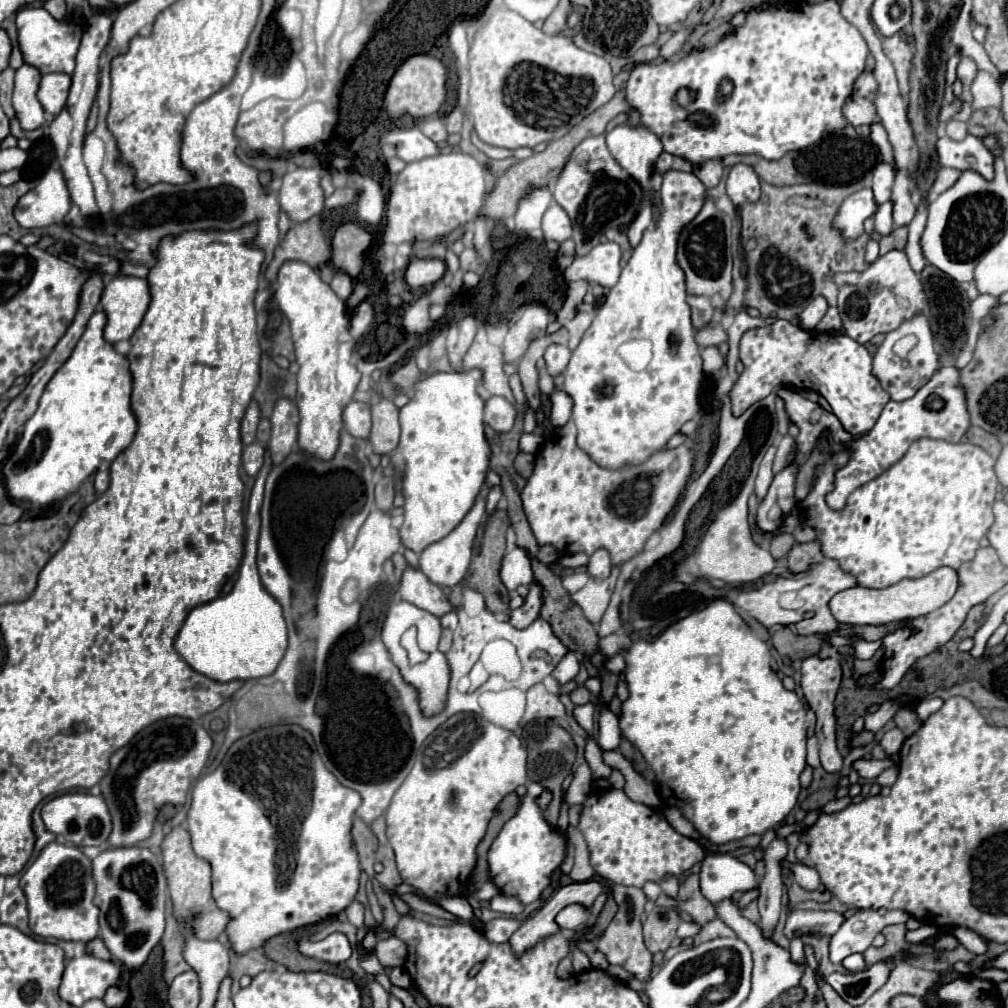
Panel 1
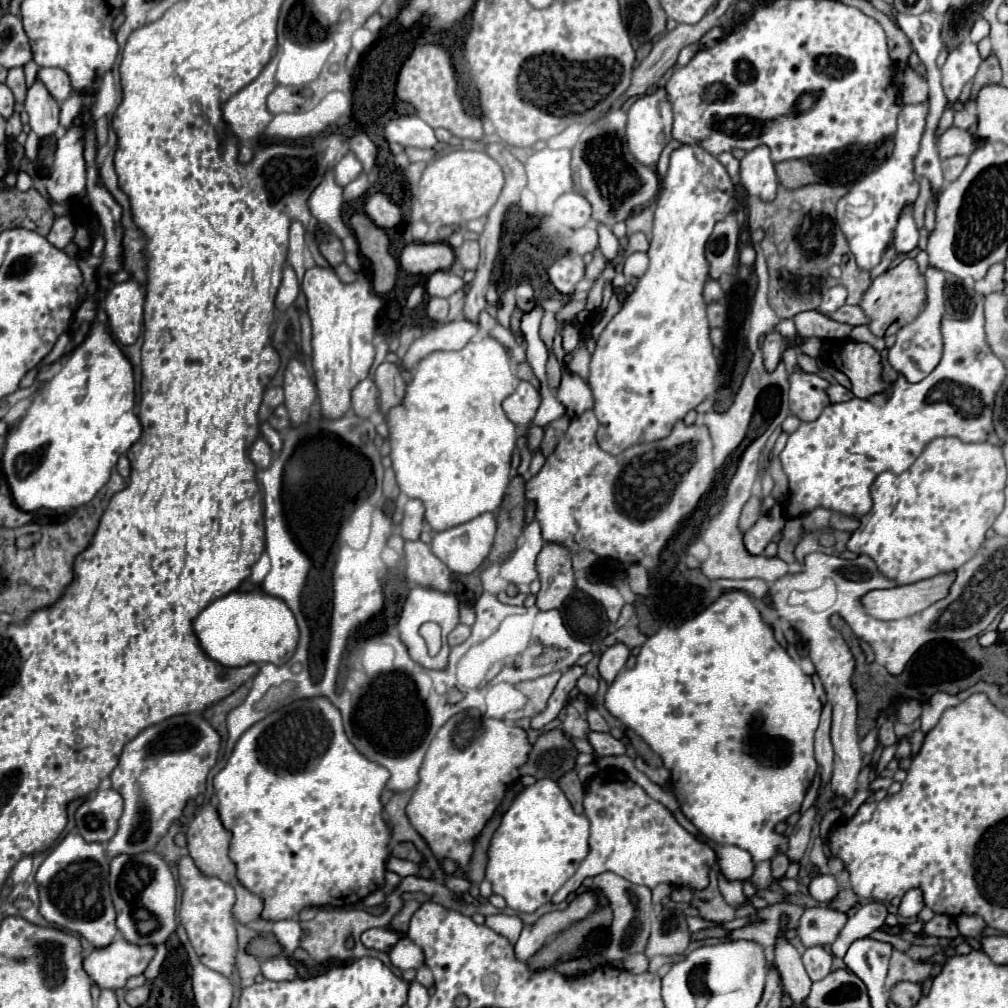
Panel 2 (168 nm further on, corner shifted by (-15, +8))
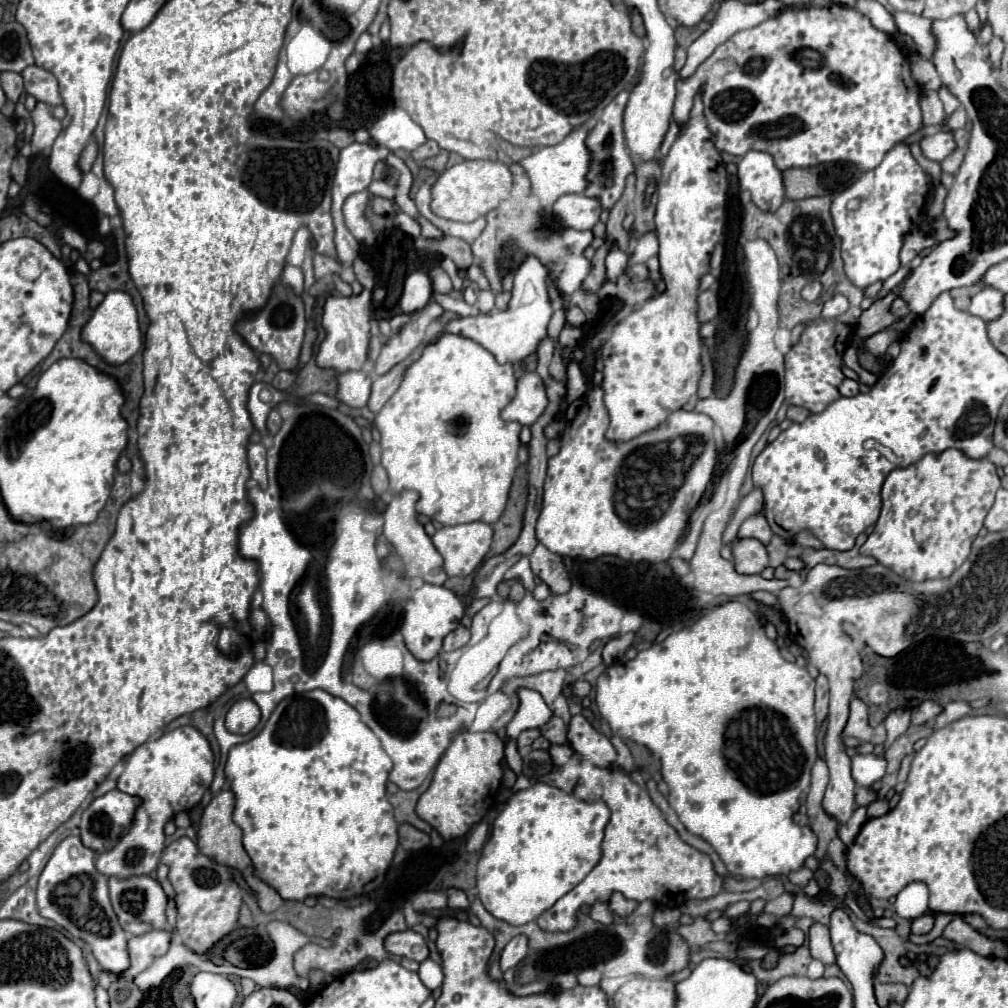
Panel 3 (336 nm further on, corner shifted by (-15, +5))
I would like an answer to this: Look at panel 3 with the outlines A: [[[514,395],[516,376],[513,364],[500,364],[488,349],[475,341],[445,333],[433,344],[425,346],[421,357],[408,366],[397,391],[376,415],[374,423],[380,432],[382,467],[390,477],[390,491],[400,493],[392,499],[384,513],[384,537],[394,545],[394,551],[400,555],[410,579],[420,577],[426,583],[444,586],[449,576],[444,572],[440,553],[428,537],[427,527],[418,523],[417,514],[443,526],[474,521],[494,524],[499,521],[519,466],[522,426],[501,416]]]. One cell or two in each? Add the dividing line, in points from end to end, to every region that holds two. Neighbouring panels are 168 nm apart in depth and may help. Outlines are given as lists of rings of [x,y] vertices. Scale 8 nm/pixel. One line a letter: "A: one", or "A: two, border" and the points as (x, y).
A: two, border (399, 492), (402, 489), (409, 489), (418, 495), (414, 503), (417, 513)

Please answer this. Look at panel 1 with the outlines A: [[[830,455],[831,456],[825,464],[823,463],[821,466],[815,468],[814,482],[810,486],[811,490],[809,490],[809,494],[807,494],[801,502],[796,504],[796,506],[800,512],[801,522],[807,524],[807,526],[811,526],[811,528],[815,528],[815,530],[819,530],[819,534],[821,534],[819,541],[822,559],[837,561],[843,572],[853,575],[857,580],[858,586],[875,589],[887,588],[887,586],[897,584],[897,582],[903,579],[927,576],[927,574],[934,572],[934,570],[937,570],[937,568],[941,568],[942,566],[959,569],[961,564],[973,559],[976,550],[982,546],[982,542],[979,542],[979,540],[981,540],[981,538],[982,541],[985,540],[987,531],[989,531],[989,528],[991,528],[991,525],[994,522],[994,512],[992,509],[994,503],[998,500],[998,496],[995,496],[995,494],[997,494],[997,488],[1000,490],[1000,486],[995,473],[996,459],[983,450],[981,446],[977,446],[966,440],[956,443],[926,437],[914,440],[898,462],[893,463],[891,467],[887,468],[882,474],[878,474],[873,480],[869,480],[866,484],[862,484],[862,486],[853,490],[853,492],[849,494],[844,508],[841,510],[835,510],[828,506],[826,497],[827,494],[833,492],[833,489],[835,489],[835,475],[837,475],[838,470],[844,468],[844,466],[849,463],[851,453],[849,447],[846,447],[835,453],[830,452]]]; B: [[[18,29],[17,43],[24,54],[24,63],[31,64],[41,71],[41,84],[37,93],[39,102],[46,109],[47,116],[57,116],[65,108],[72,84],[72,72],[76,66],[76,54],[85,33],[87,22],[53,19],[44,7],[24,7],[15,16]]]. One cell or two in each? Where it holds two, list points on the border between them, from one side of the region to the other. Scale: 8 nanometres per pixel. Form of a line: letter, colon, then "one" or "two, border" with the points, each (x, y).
A: one
B: two, border (42, 75), (50, 72), (64, 72), (71, 75)

